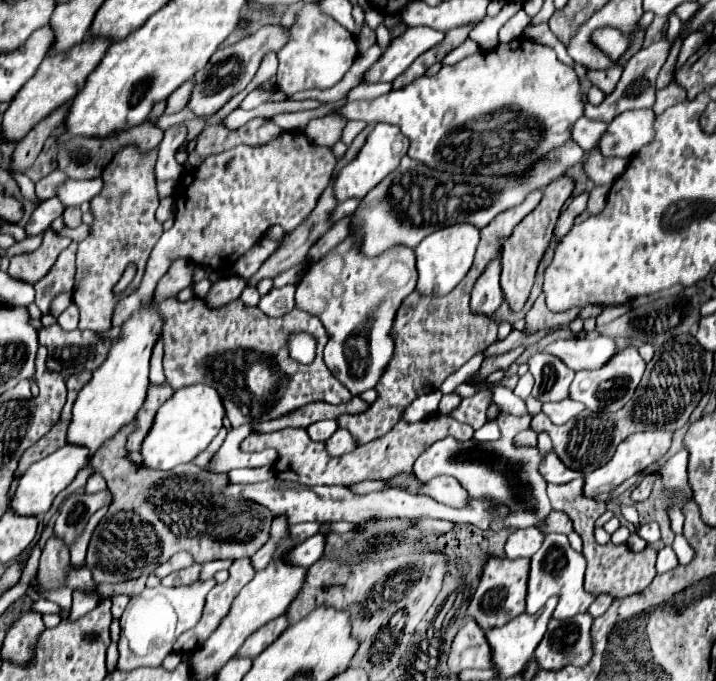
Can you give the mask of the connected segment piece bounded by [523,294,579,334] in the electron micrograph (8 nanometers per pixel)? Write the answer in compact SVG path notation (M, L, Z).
M541 294L533 308L527 312L525 316L525 328L523 332L525 334L535 334L539 330L545 330L545 328L553 328L553 326L567 326L573 318L577 318L579 314L579 308L571 308L567 312L561 312L561 314L553 314L547 306L545 306L545 296Z

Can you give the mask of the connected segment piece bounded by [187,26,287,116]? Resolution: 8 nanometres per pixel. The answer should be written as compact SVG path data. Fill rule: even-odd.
M263 26L257 34L247 36L247 38L243 38L241 42L237 42L233 46L219 48L211 56L207 66L195 74L195 86L193 86L191 98L187 102L187 108L197 116L213 116L235 94L245 90L245 86L253 80L253 76L255 76L255 72L261 64L261 58L267 52L277 52L285 42L287 42L287 30L283 30L281 26Z

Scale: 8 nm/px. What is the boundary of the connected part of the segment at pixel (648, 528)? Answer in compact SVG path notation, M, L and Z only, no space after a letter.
M647 522L647 524L639 526L639 528L637 528L637 534L639 534L647 544L657 544L657 542L659 542L659 536L661 536L657 522Z

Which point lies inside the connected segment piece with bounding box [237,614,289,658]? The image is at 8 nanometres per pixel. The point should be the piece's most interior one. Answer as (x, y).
(258, 641)

